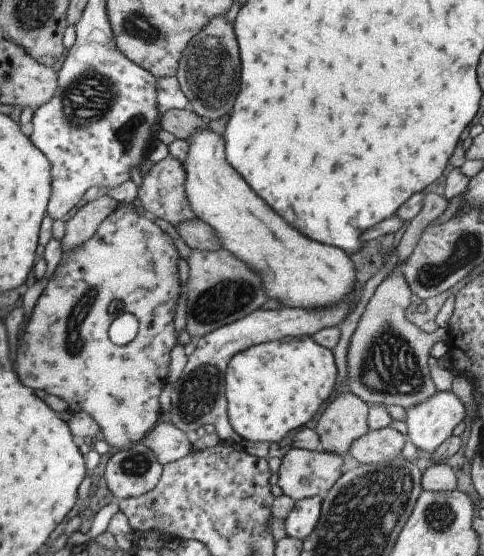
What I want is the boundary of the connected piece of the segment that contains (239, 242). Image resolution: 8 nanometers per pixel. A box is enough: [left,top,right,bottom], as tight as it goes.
[182,125,360,308]

